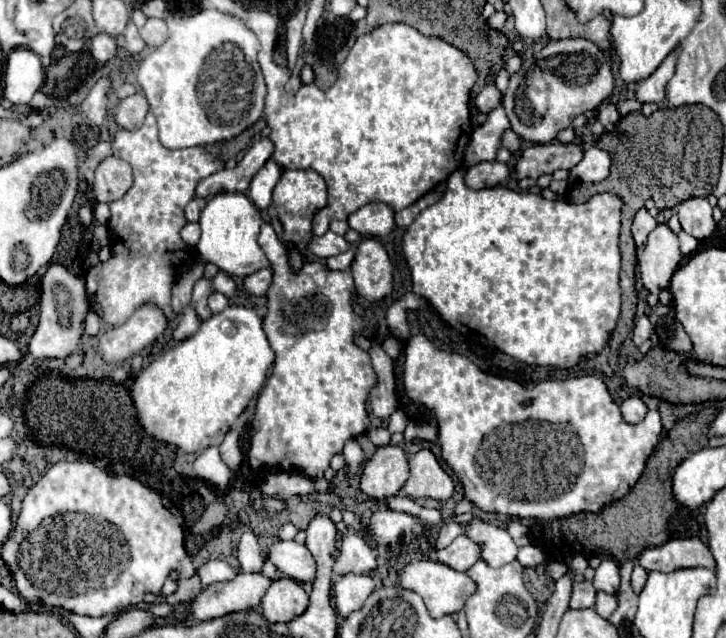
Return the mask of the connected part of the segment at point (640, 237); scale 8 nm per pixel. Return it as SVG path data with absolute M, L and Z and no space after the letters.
M646 208L638 211L638 218L633 219L633 238L638 241L638 247L644 245L647 241L648 235L656 228L656 220L648 214Z

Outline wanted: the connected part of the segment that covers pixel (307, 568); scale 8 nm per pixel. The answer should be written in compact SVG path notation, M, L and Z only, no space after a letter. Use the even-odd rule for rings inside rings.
M276 540L266 546L266 558L282 572L284 576L300 582L312 582L316 574L316 564L310 550L304 544L294 540L282 542Z

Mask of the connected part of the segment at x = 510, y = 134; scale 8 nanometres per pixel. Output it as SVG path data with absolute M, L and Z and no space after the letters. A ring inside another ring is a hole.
M506 130L506 132L502 134L502 146L508 148L510 152L516 152L516 150L520 148L520 138L518 138L518 134L516 134L514 130Z

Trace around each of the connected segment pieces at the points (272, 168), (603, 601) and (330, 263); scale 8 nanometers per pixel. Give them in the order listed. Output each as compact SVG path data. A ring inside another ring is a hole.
M270 158L260 170L258 174L252 178L250 182L250 190L248 190L248 196L250 200L262 210L262 208L268 208L270 200L272 200L272 190L276 186L276 182L280 180L280 168L278 164Z
M598 592L598 600L594 604L594 610L602 616L602 618L608 618L614 610L616 610L618 602L616 602L616 596L610 596L606 592Z
M348 248L346 252L340 252L338 256L330 256L326 258L326 266L330 270L348 270L350 264L354 260L354 248Z

